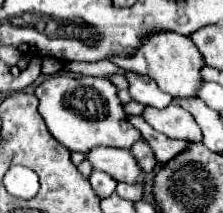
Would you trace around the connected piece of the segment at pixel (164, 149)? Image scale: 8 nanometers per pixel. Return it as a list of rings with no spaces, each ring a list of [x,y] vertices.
[[[127,116],[127,120],[131,122],[131,126],[135,126],[141,132],[141,138],[151,146],[151,150],[159,162],[167,162],[169,158],[173,158],[173,154],[179,154],[187,146],[185,140],[175,140],[175,138],[169,138],[169,136],[153,130],[143,120],[143,116]]]

